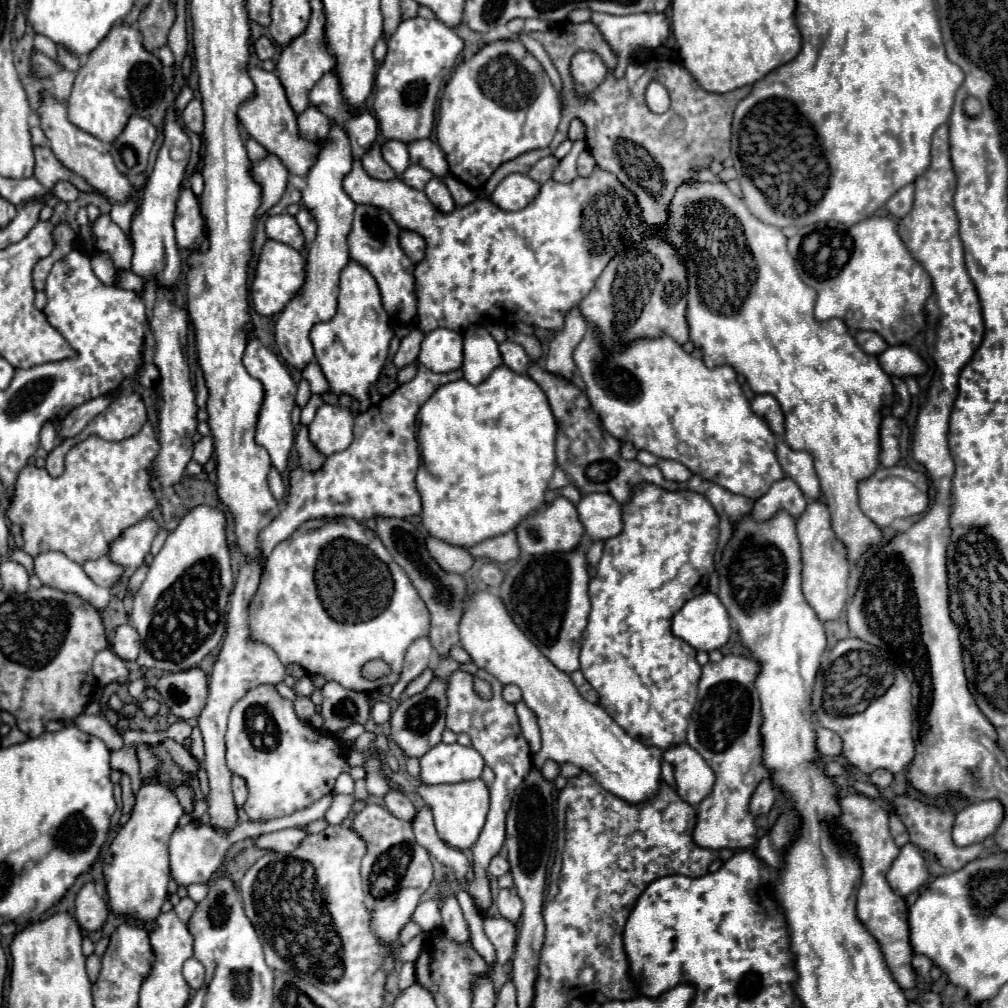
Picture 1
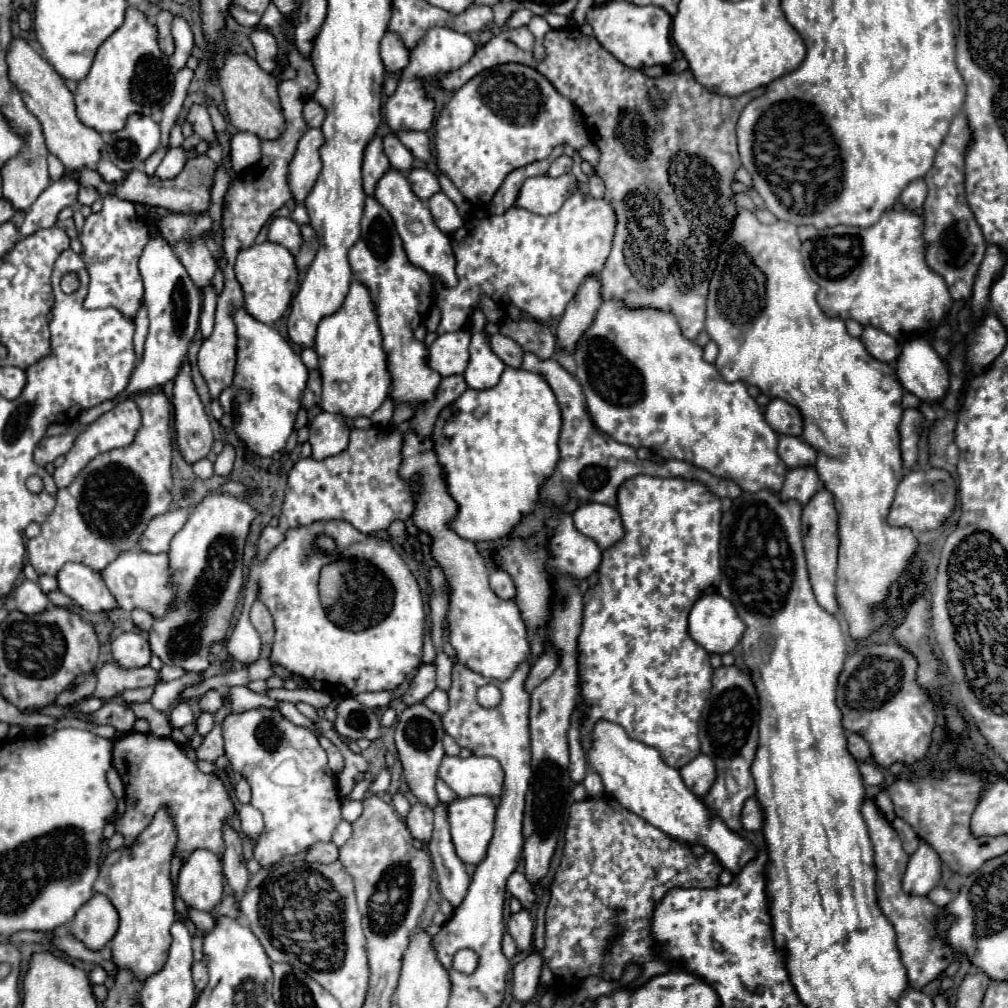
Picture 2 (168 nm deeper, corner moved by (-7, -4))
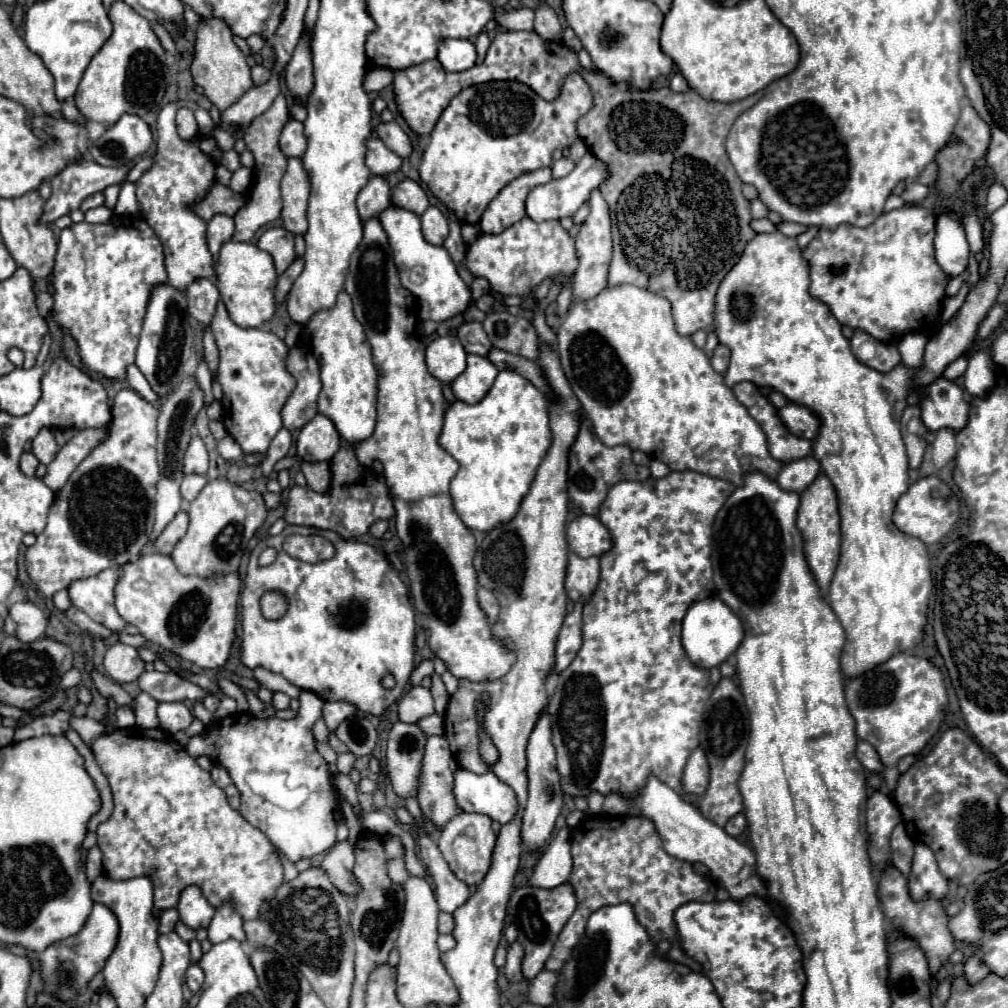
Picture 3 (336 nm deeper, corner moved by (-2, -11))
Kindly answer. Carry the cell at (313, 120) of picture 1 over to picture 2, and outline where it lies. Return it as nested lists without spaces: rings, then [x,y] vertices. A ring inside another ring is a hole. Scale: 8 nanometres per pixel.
[[[319,128],[307,130],[297,144],[297,152],[289,164],[289,174],[287,174],[287,182],[297,204],[305,202],[321,172],[321,158],[319,158],[321,144],[323,144],[323,134]]]

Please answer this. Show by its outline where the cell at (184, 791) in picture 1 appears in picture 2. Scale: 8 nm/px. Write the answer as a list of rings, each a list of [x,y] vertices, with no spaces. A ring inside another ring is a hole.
[[[151,732],[123,734],[121,738],[113,740],[113,768],[119,772],[125,786],[125,814],[115,820],[115,830],[125,838],[125,848],[129,848],[151,824],[159,808],[167,808],[177,828],[177,844],[173,856],[179,856],[185,862],[193,850],[205,848],[223,858],[223,820],[235,812],[235,820],[231,820],[231,824],[239,828],[239,836],[243,840],[243,856],[245,860],[253,856],[255,840],[241,832],[239,814],[233,800],[229,798],[225,782],[215,774],[203,774],[187,756],[185,748],[171,738],[159,738]]]

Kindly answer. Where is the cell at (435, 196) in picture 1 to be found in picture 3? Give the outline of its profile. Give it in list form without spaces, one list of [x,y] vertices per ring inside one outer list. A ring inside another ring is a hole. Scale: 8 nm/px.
[[[428,207],[420,219],[422,219],[424,239],[432,245],[442,245],[450,233],[448,219],[444,217],[444,213],[438,207]]]

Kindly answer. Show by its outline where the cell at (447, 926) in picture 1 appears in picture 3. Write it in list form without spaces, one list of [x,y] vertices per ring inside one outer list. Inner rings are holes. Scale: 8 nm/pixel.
[[[430,735],[422,763],[422,787],[418,791],[418,803],[424,817],[440,831],[456,815],[452,793],[454,775],[450,771],[450,763],[452,753],[446,739],[442,735]]]

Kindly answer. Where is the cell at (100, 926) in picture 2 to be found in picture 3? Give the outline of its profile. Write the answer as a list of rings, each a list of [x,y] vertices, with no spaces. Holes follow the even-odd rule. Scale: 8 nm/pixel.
[[[94,903],[92,913],[88,915],[84,927],[80,933],[58,941],[54,945],[50,945],[42,955],[40,955],[40,965],[42,965],[42,981],[44,981],[44,989],[64,1001],[72,999],[80,989],[86,987],[86,983],[98,973],[102,971],[110,951],[116,947],[118,941],[118,921],[116,915],[102,903]]]

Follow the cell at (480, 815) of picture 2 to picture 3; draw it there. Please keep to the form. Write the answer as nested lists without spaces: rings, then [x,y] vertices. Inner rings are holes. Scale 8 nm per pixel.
[[[458,813],[450,823],[444,827],[444,831],[438,837],[438,847],[450,865],[452,873],[462,879],[466,885],[478,885],[488,867],[490,867],[490,855],[494,849],[496,833],[492,829],[492,819],[482,813]]]

